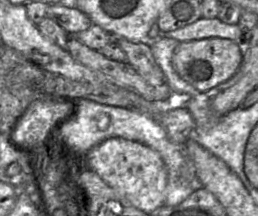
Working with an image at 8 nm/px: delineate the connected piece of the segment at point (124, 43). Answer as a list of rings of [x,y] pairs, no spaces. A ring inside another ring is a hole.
[[[113,37],[125,51],[127,61],[151,84],[161,85],[166,82],[166,77],[156,63],[150,43],[134,42],[124,37]]]

